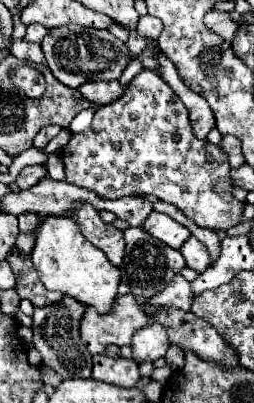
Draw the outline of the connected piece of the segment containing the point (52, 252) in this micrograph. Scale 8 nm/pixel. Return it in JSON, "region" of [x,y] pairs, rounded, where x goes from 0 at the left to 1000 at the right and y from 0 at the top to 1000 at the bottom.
{"region":[[[189,533],[165,543],[150,563],[150,588],[134,623],[118,633],[165,702],[197,722],[244,722],[323,757],[378,762],[386,777],[425,777],[465,737],[472,707],[472,667],[449,663],[425,638],[378,618],[315,573],[291,543]]]}

